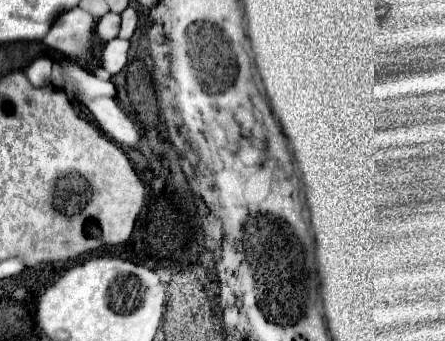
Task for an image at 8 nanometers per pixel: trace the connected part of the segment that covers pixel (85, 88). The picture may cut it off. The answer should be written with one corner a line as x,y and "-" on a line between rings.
62,63
62,67
66,71
64,89
68,93
72,93
74,97
78,97
78,95
84,95
88,99
94,99
94,97
100,97
100,95
116,97
116,87
110,81
102,81
102,79
94,77
92,73
88,73
82,67
72,65
72,63

